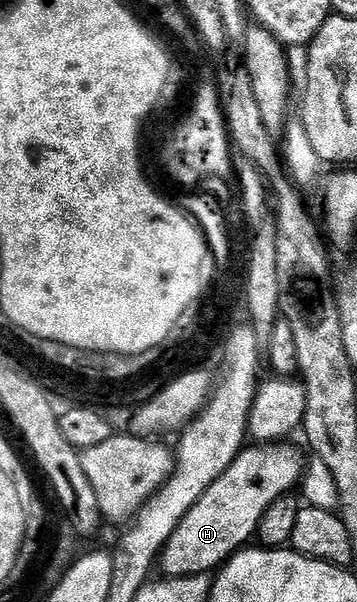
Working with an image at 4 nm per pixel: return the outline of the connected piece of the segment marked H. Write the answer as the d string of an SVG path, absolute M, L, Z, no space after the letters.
M277 441L267 445L256 445L260 447L249 446L241 451L239 457L230 465L230 469L226 469L226 473L222 473L222 477L218 477L218 481L214 481L214 485L210 485L206 493L202 493L194 509L190 509L190 513L182 517L178 529L162 552L165 576L207 575L215 572L247 544L244 542L248 538L251 540L255 536L256 527L262 521L262 513L266 513L266 509L270 509L274 501L278 501L283 495L293 494L301 486L306 459L300 456L298 448L291 447L290 444L288 441Z

